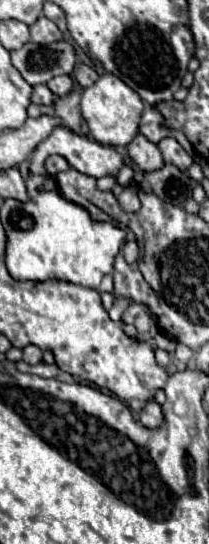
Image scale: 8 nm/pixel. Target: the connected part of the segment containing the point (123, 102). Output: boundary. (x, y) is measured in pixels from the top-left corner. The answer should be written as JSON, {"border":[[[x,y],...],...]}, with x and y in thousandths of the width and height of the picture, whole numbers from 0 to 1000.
{"border":[[[493,136],[474,147],[397,165],[388,210],[416,221],[435,246],[464,261],[522,268],[608,268],[665,243],[665,221],[684,210],[684,184],[646,165],[579,151],[541,136]]]}

